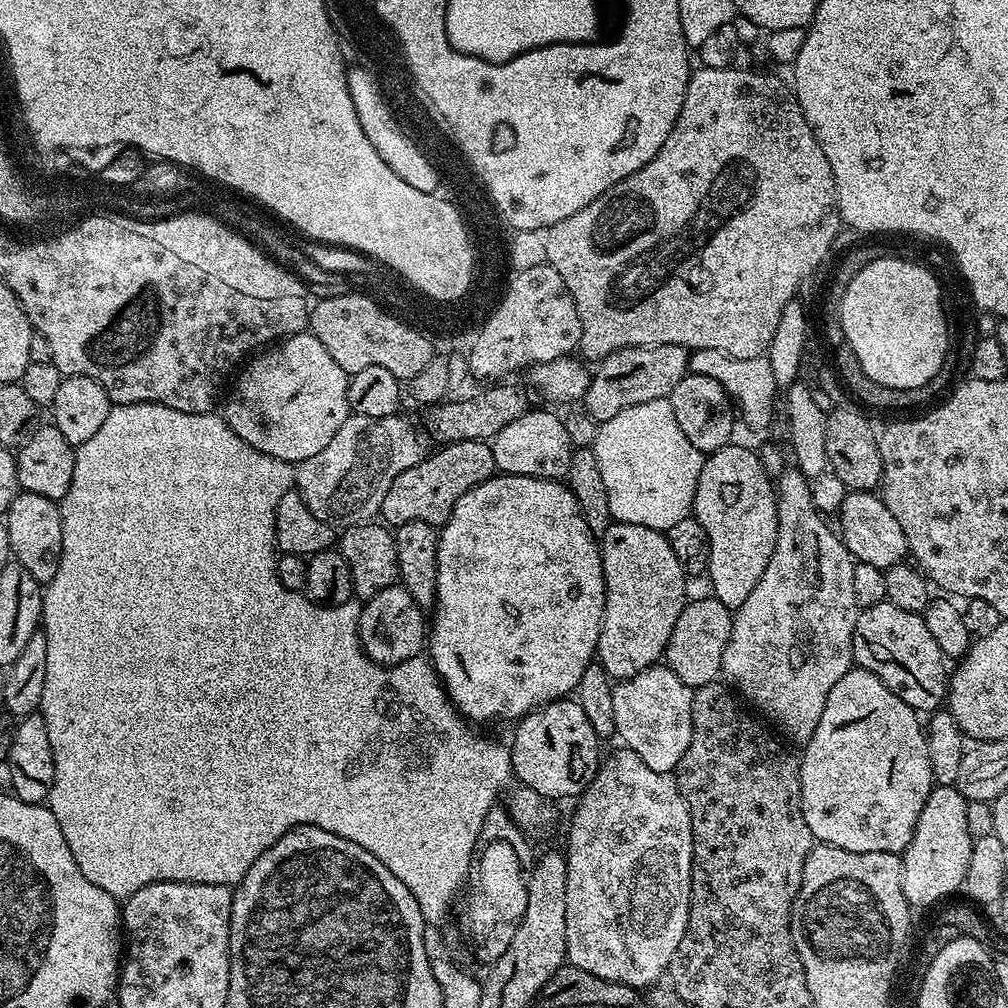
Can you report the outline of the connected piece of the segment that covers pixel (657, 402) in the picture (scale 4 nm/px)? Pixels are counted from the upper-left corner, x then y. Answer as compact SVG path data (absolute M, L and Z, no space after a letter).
M670 398L654 399L651 402L639 403L638 406L627 407L613 418L603 421L597 427L592 449L598 459L598 470L601 471L602 482L605 483L613 521L667 532L670 526L691 517L698 478L706 458L686 438L686 434L683 434Z

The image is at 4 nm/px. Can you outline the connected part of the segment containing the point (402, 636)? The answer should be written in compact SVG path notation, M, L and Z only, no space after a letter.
M397 582L391 584L386 590L378 590L378 594L374 594L374 598L363 601L360 610L360 645L369 658L375 664L401 664L410 658L421 655L426 648L426 612L425 609L418 606L418 602L414 602L414 598L410 598L410 594L404 589L403 584Z

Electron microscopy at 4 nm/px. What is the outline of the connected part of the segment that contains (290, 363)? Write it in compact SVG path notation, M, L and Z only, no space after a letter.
M308 330L281 339L275 346L261 351L256 358L240 377L235 377L236 385L234 380L231 385L232 393L231 388L227 393L228 405L222 409L222 415L234 430L234 434L250 442L250 446L254 446L258 451L279 460L287 460L293 466L306 458L314 458L314 454L322 454L323 448L330 443L330 438L338 434L338 426L342 426L342 422L346 422L350 415L349 373L344 372L342 366L334 362L334 358L330 358L326 346L322 346L322 342L318 342L318 338Z

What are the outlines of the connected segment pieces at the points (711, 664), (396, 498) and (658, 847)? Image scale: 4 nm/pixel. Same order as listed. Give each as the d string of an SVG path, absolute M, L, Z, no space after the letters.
M715 597L685 603L682 614L671 631L664 655L666 666L692 689L717 679L722 672L722 656L730 638L733 613Z
M459 440L435 450L433 456L432 453L425 455L423 460L410 466L410 470L402 470L402 474L390 482L390 490L386 490L386 498L382 498L380 507L385 525L426 522L443 526L462 494L497 475L492 446L487 440Z
M625 748L605 757L576 804L564 852L567 963L610 982L647 989L667 973L670 958L674 958L674 950L678 950L678 942L686 934L692 905L693 826L689 808L671 773L651 770Z

